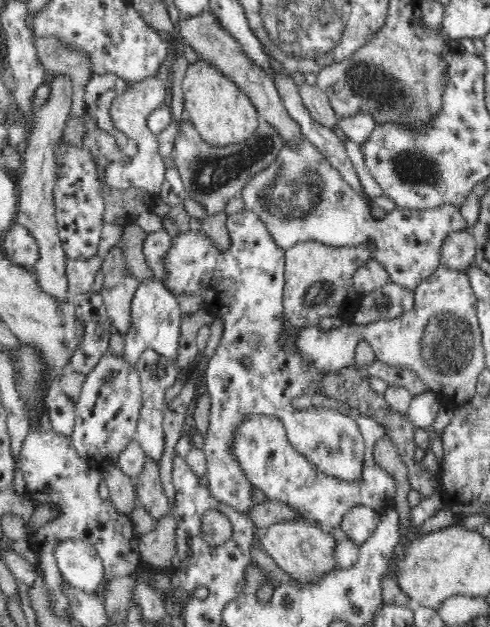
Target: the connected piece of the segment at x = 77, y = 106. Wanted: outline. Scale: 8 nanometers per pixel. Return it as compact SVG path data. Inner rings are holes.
M43 36L37 40L37 56L46 68L49 76L66 75L73 82L71 90L71 108L63 129L62 139L67 144L77 146L77 114L84 110L84 93L93 76L91 55L79 47L67 47L59 38Z

